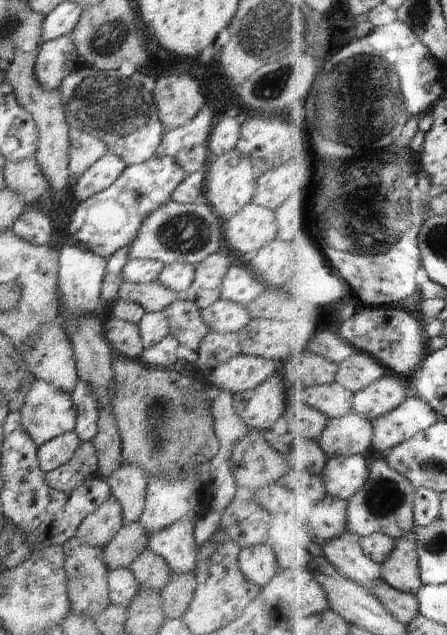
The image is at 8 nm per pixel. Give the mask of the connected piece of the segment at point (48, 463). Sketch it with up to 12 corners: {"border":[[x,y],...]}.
{"border":[[75,431],[37,447],[40,468],[65,465],[81,440]]}

